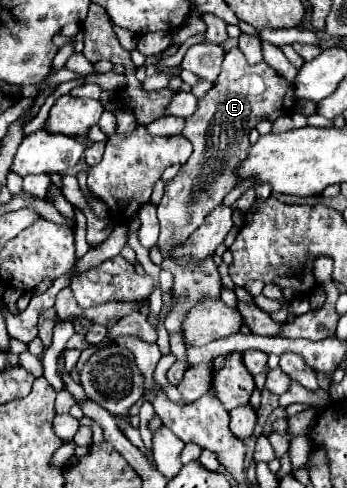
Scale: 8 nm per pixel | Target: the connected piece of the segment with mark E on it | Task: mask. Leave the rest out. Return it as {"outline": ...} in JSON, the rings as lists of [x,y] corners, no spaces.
{"outline":[[[234,47],[224,55],[220,75],[214,81],[212,89],[202,99],[198,99],[198,109],[190,117],[186,117],[186,125],[180,135],[192,143],[194,153],[190,155],[188,163],[184,163],[182,169],[176,173],[176,177],[172,181],[166,181],[164,197],[158,203],[158,247],[164,255],[160,267],[172,269],[172,273],[176,273],[176,293],[184,291],[184,301],[180,301],[180,309],[172,309],[172,313],[164,321],[168,331],[180,331],[180,313],[184,311],[184,305],[188,305],[188,301],[196,297],[196,293],[212,293],[212,297],[220,297],[222,287],[218,269],[212,259],[204,261],[204,273],[200,273],[200,277],[192,277],[188,269],[176,269],[176,265],[168,261],[168,249],[172,249],[172,245],[180,245],[180,241],[184,241],[184,237],[188,237],[192,229],[198,229],[212,213],[212,209],[216,209],[222,199],[232,191],[232,169],[236,169],[236,165],[244,161],[244,153],[248,153],[250,129],[254,129],[264,119],[274,121],[290,111],[292,83],[278,75],[264,61],[258,65],[248,65],[244,53]]]}

